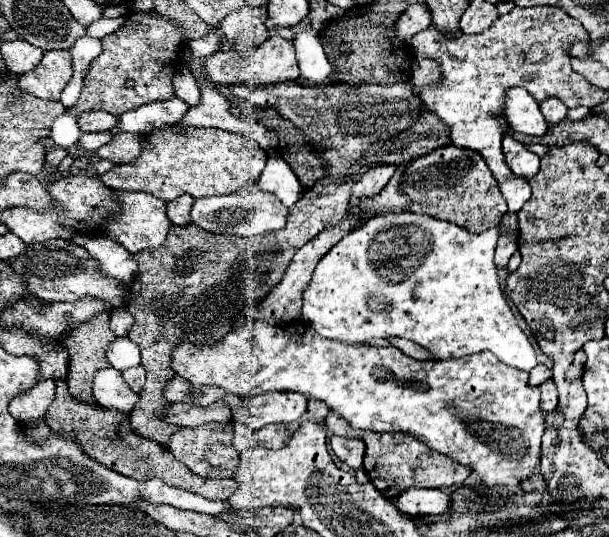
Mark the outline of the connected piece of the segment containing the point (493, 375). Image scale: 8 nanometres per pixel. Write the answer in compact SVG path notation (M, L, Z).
M262 319L250 321L244 327L230 331L228 335L224 335L216 345L192 345L188 341L178 343L172 351L172 371L176 375L180 375L184 381L190 383L190 397L198 397L200 387L220 387L226 393L234 393L234 395L258 395L258 393L266 393L266 391L288 391L294 393L302 393L302 395L314 395L316 399L324 401L332 411L336 411L340 417L344 417L346 421L350 421L352 427L356 429L372 429L372 431L390 431L390 433L408 433L414 435L418 441L426 443L430 449L444 453L448 457L452 457L454 461L472 467L474 473L480 475L482 479L482 487L484 489L492 489L494 485L504 485L508 487L512 493L516 489L520 489L522 481L528 479L536 467L538 461L538 453L540 453L540 439L544 433L544 419L542 419L542 411L540 411L540 389L538 387L530 387L526 385L528 381L528 373L520 371L516 367L510 367L502 361L498 361L498 357L490 351L482 351L478 355L468 355L462 359L448 359L448 361L418 361L418 359L410 359L408 355L404 355L400 349L388 345L388 347L372 347L372 345L350 345L350 343L342 343L342 341L332 341L326 339L322 335L318 335L310 325L302 325L302 321L292 321L288 325L270 325L264 323Z

